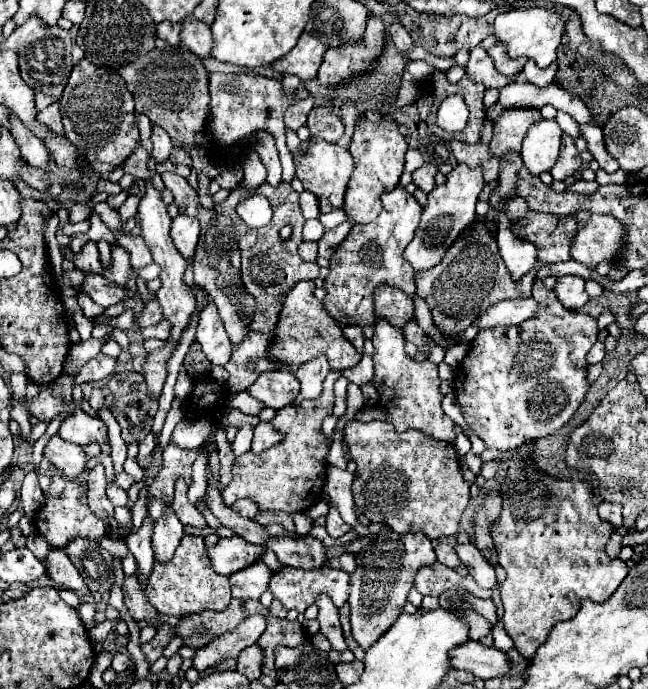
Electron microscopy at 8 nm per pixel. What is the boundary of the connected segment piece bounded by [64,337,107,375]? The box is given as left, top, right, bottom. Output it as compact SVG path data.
M91 337L86 341L72 344L64 371L72 375L79 373L81 368L100 352L102 344L104 344L106 340L107 337L101 339Z

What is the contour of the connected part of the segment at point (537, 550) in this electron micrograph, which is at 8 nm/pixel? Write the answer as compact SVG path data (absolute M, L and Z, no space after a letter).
M522 444L512 458L502 460L502 470L506 470L506 478L502 482L504 508L494 526L494 546L500 566L506 570L506 582L500 588L504 604L502 624L508 636L514 640L514 648L526 660L534 658L538 646L546 642L556 622L570 620L580 610L582 600L608 600L628 574L626 562L620 558L610 558L604 550L606 542L610 540L612 526L600 520L590 496L590 486L574 480L548 480L548 476L532 472L532 466L526 462L530 452L532 446Z

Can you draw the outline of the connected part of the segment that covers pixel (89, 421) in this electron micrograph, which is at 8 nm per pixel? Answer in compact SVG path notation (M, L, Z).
M80 386L74 388L72 392L76 406L80 406L80 410L76 410L76 414L70 414L68 418L62 420L58 436L64 442L74 442L80 446L86 446L90 442L98 442L98 444L106 444L108 436L106 436L106 424L100 418L92 418L82 410L82 390Z

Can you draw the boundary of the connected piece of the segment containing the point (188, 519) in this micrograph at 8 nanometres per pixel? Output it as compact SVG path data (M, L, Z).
M178 478L176 482L176 490L174 490L174 502L172 502L172 510L176 512L178 520L184 524L184 526L194 526L194 528L206 528L206 520L204 516L200 514L200 510L188 500L186 496L188 492L188 484L184 478Z

